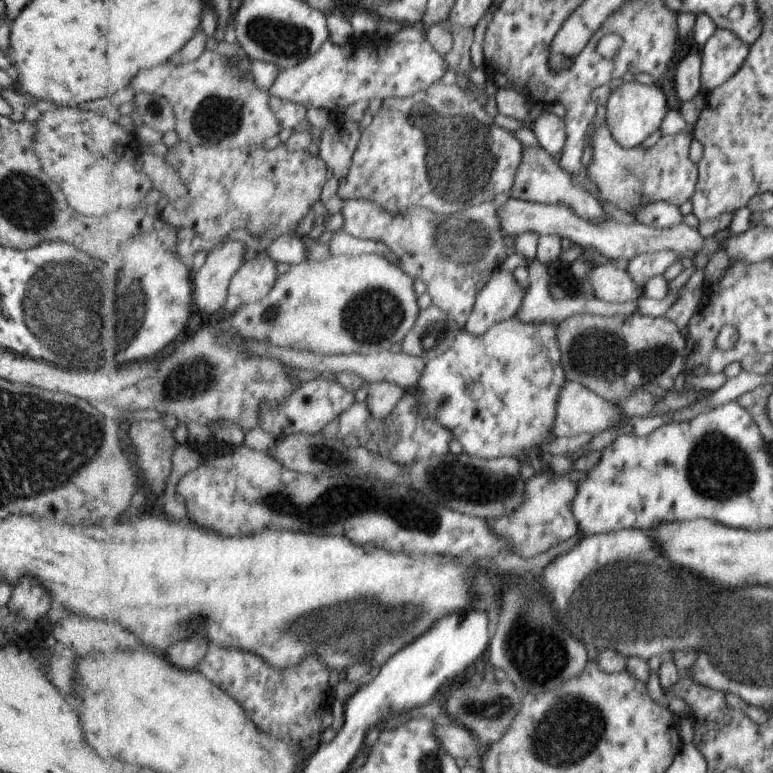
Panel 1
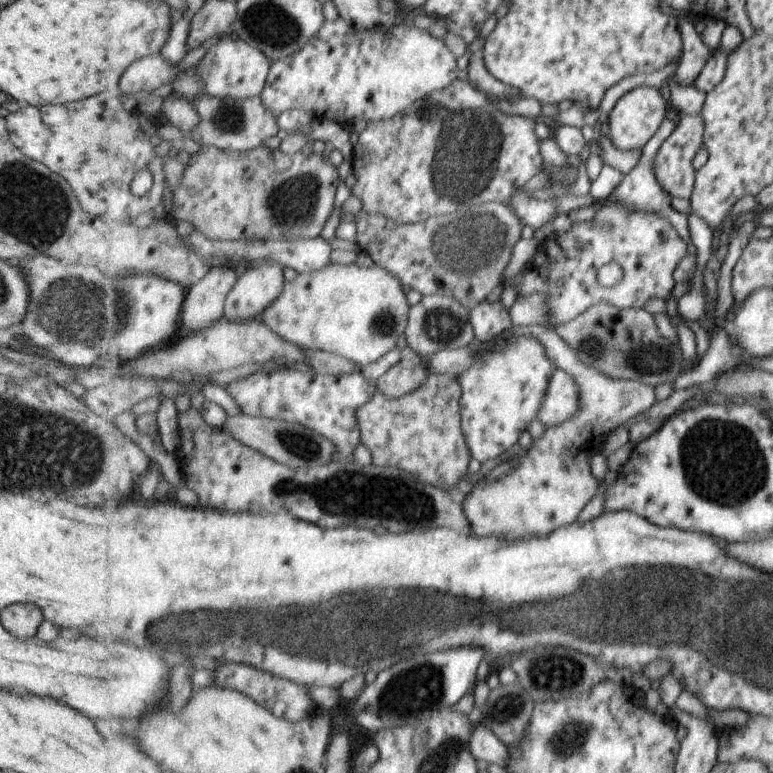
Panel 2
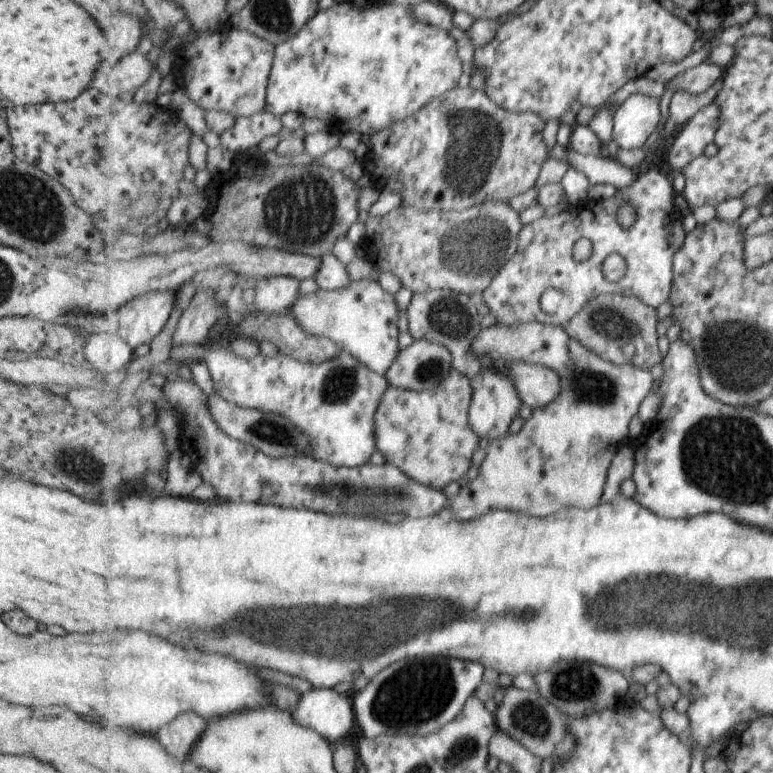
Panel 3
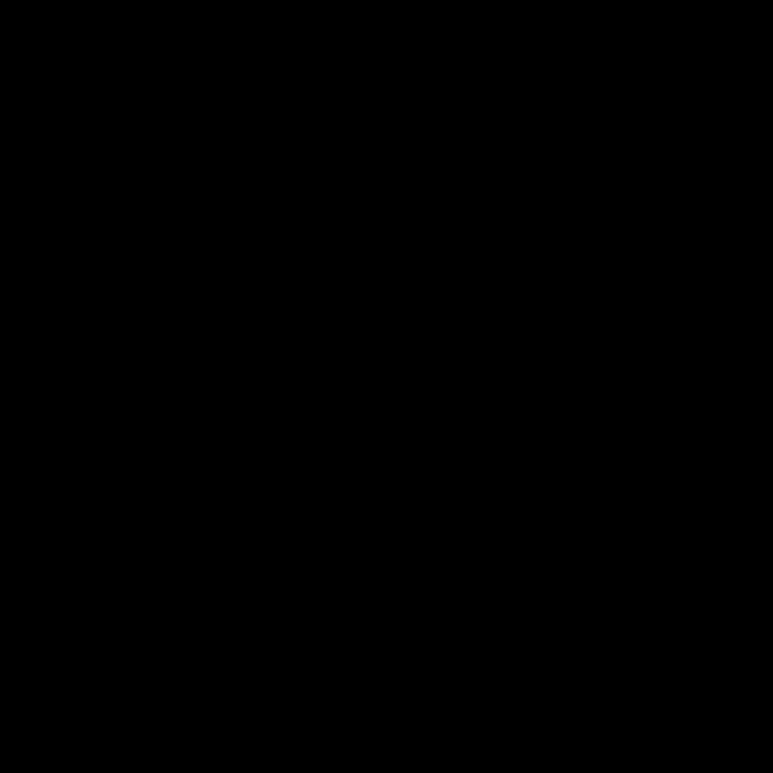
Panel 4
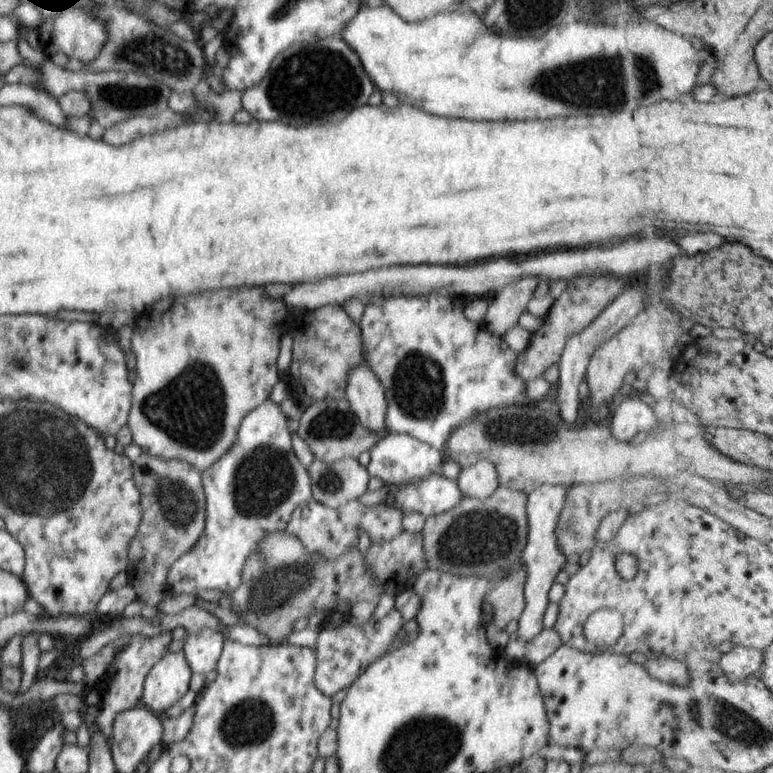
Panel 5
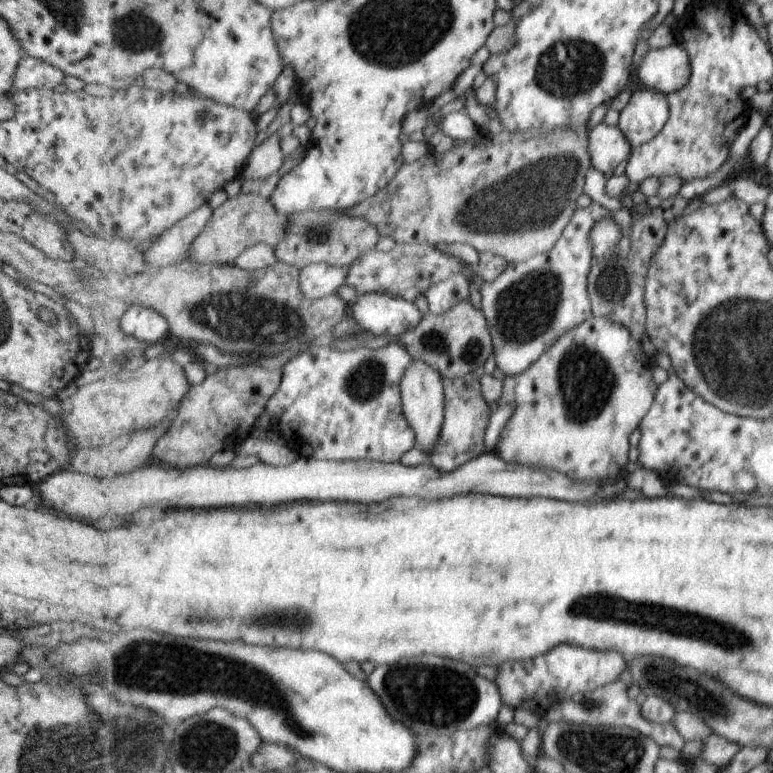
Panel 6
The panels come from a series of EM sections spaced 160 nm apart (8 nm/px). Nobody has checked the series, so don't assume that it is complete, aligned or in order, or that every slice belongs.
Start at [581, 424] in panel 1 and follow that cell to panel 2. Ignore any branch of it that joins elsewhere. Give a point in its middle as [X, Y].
[563, 402]

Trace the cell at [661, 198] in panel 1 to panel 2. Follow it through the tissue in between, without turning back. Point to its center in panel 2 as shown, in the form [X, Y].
[675, 166]

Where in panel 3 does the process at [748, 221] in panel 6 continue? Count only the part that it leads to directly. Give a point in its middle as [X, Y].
[747, 342]

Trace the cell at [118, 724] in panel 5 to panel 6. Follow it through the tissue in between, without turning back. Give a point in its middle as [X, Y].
[668, 71]

